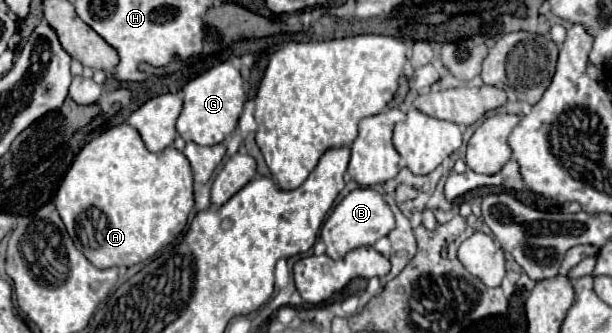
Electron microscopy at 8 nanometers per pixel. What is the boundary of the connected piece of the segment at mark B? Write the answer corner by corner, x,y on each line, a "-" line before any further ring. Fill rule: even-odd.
377,183
373,187
359,185
333,209
333,213
321,227
321,239
323,239
323,243
327,247
327,255
331,259
335,259
335,261
343,259
349,251
353,251
361,245
375,245
377,239
385,237
395,227
393,211
391,211
391,205
385,195
391,197
385,191
385,183

